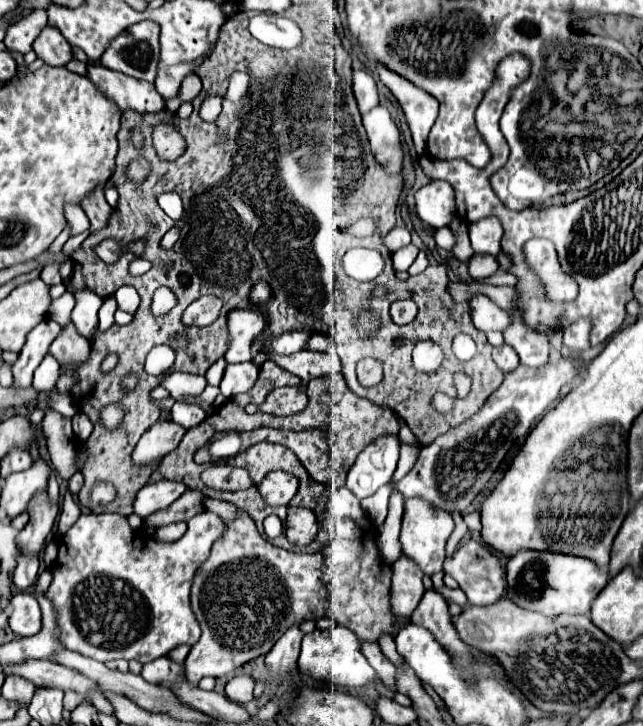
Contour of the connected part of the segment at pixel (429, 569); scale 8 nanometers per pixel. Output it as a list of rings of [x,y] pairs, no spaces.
[[[405,499],[401,549],[403,549],[403,555],[413,563],[417,563],[425,575],[433,575],[443,569],[443,549],[453,529],[455,529],[455,521],[447,511],[435,509],[423,499]]]

